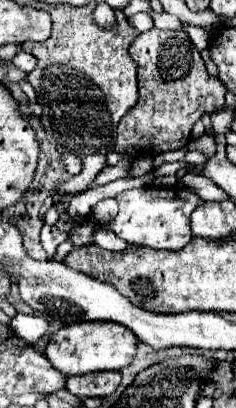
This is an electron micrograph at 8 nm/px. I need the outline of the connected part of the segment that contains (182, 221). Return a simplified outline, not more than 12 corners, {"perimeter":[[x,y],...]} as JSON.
{"perimeter":[[182,184],[126,190],[110,228],[134,246],[180,250],[202,202]]}

